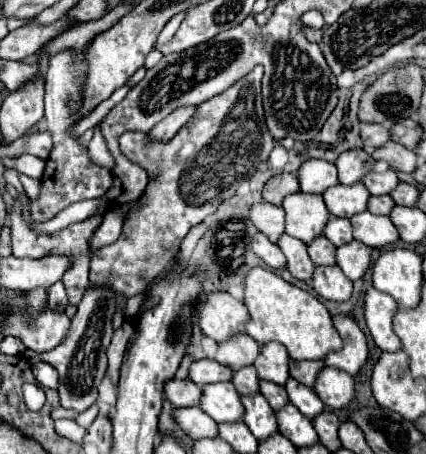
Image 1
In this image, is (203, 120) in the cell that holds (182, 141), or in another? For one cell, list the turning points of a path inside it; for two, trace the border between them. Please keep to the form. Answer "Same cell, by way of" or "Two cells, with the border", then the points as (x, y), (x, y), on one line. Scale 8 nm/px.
Same cell, by way of (194, 134)

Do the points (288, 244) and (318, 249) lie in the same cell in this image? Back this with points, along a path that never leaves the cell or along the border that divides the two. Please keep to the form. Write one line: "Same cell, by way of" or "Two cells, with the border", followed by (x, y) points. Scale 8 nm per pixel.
Two cells, with the border (308, 245), (309, 256), (311, 257), (311, 260), (313, 261), (313, 264), (316, 267)

